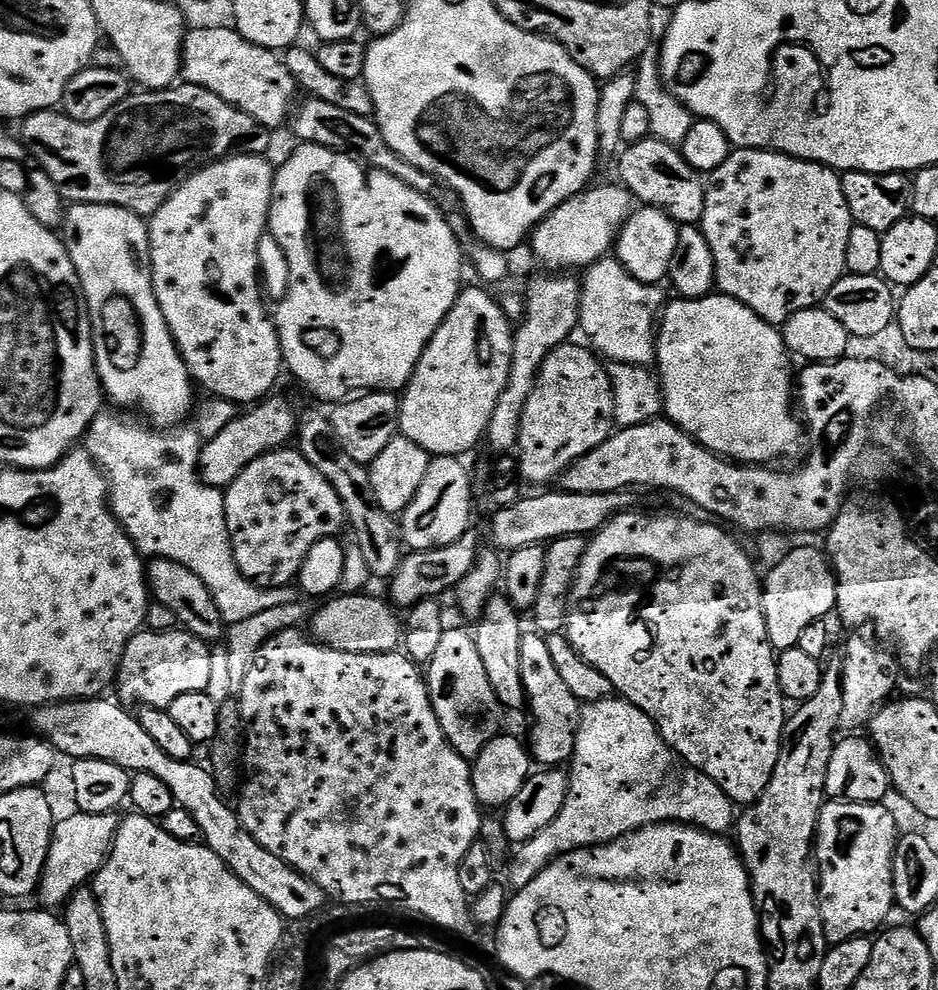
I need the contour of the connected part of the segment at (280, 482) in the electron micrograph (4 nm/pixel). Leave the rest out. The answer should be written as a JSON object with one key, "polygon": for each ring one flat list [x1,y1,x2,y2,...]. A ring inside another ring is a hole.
{"polygon":[[285,446,275,452,267,452,234,482,229,484,224,492,224,509,226,510,226,526,228,527,228,537,232,539,232,549,236,565,241,574,260,588,286,588,297,579,302,570,303,562,306,561,307,554,313,549,314,544,323,539,339,537,340,531,346,528,346,517,342,498,338,498,338,490,306,462,306,458,298,450,291,452,291,447]]}

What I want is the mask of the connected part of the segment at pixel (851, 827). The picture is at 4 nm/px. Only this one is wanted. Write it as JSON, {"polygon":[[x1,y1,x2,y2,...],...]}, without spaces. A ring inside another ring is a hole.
{"polygon":[[832,800,820,811,816,863,822,926,829,945,879,933,889,923,888,915,894,912,892,863,898,831,895,814,884,807,883,803,849,804,847,800]]}

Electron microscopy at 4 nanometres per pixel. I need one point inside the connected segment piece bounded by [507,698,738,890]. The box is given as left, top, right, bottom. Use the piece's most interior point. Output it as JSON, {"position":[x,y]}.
{"position":[622,761]}

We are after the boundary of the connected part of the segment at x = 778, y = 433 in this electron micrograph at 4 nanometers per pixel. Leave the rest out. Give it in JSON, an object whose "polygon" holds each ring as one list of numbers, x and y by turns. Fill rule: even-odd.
{"polygon":[[709,294,701,298,700,300,686,300,683,298,676,298,663,309,662,315,658,320,658,335,656,337,656,362,655,367,658,369,658,379,661,387,663,388,663,396,664,396,664,409,663,411,666,413,667,419,671,420,673,424,677,424,678,427,681,428,686,434,690,434,693,436,695,440,698,441,702,446,706,446,710,449,711,452,716,452,719,456,723,456,730,460,735,460,741,464,759,464,761,466,771,465,772,460,776,460,779,456,788,456,792,451,795,450,796,447,800,444,800,428,802,432,802,424,798,419,797,413,794,411,794,368,792,372,792,363,794,363,793,357,790,355,788,351,788,347,784,345,784,337,782,335,781,329,774,324,766,323,762,317,758,314,754,314,754,310,750,310,745,304,742,302,738,302,734,298,730,298,729,296,723,294]]}

